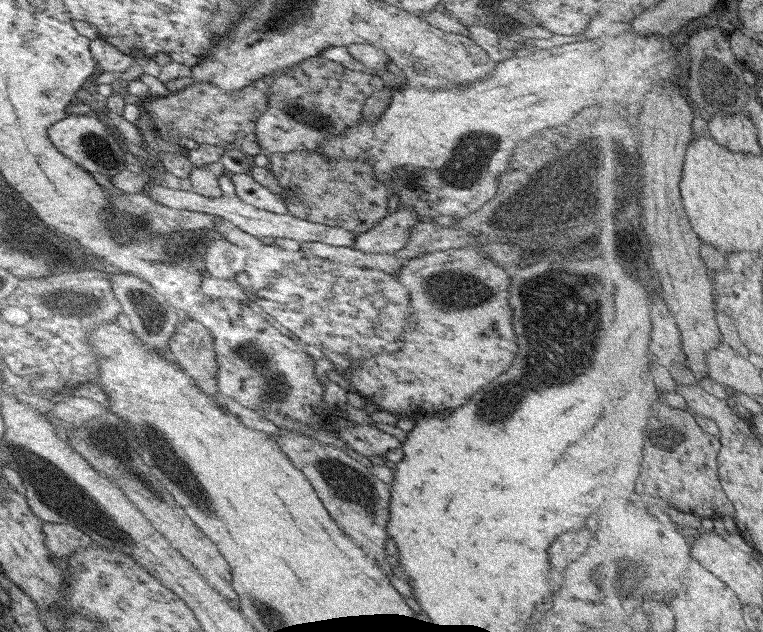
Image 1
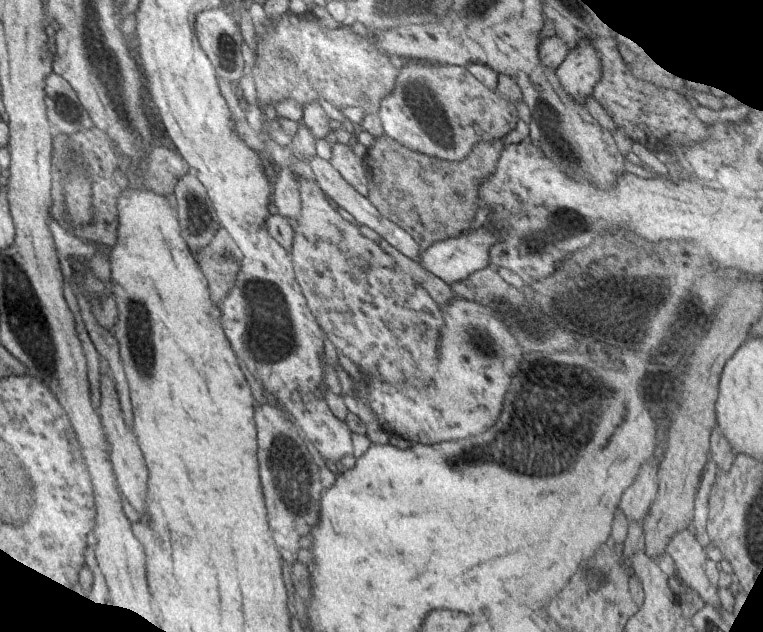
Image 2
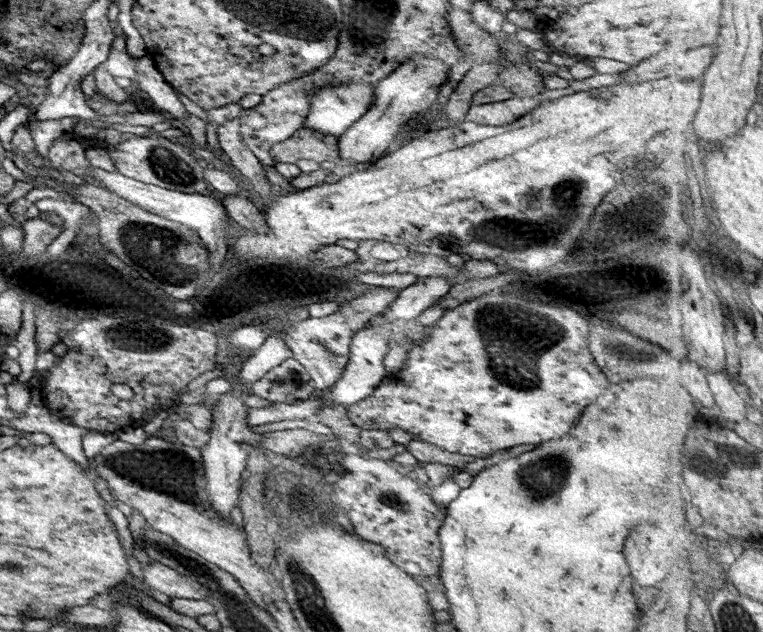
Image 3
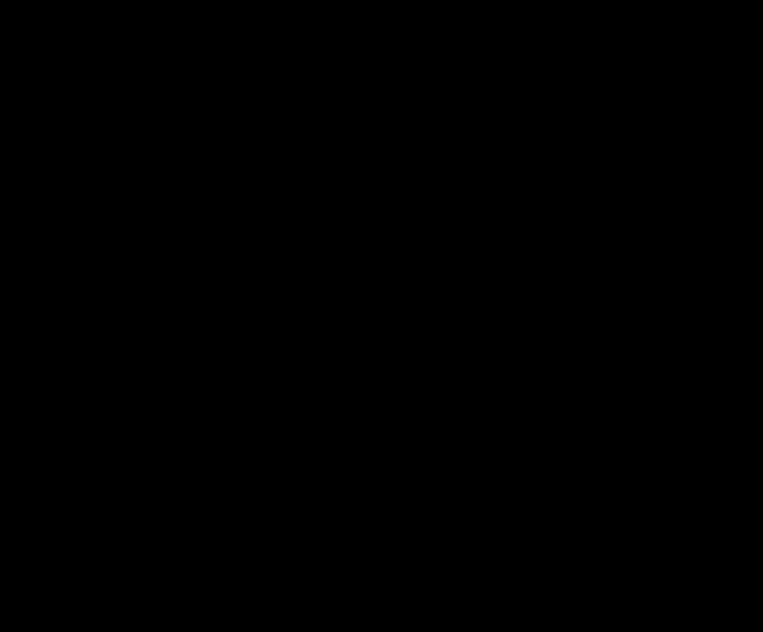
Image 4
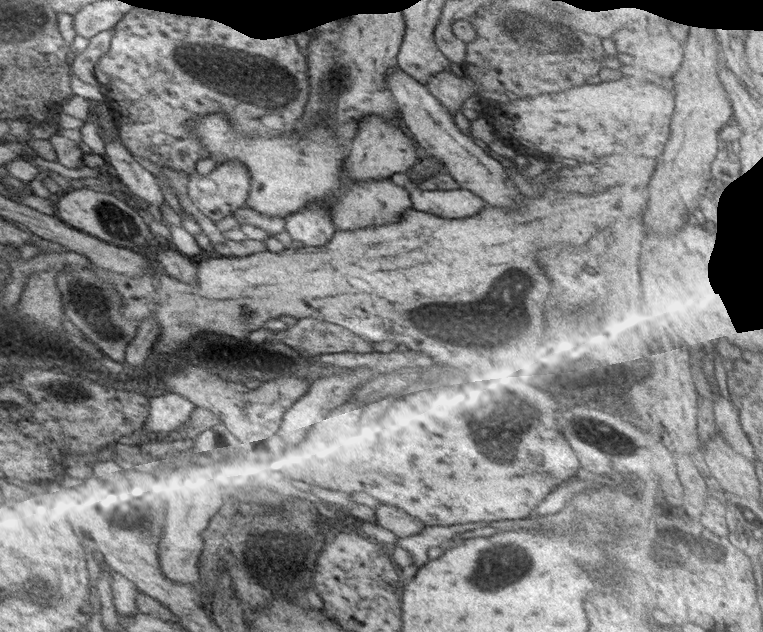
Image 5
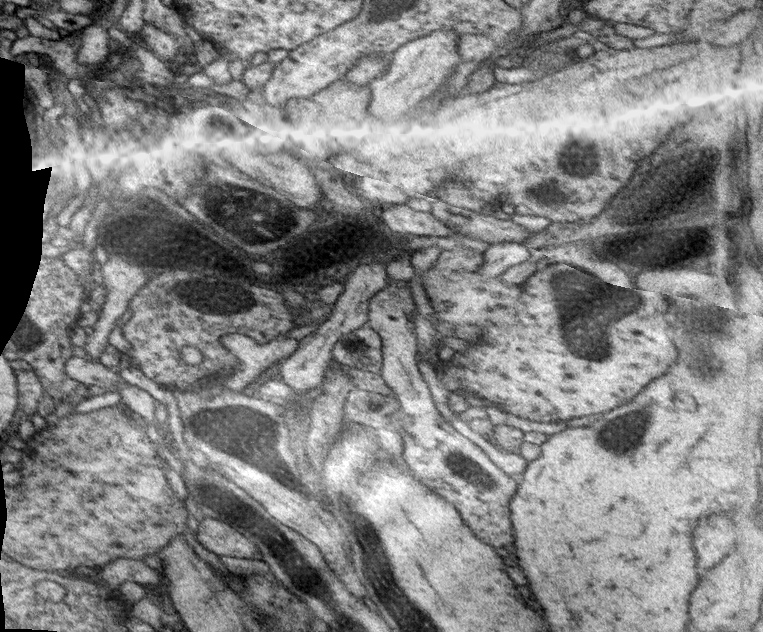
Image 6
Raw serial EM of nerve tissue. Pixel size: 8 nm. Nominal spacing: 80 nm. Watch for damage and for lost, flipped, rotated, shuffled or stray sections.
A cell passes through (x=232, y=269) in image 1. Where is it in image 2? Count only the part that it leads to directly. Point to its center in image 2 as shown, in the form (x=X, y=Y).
(x=285, y=200)

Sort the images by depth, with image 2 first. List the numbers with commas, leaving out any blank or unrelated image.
2, 1, 6, 3, 5

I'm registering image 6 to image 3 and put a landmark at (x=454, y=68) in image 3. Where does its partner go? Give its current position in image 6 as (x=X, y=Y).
(x=483, y=31)

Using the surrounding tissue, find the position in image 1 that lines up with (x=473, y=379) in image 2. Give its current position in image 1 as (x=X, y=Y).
(x=469, y=323)

